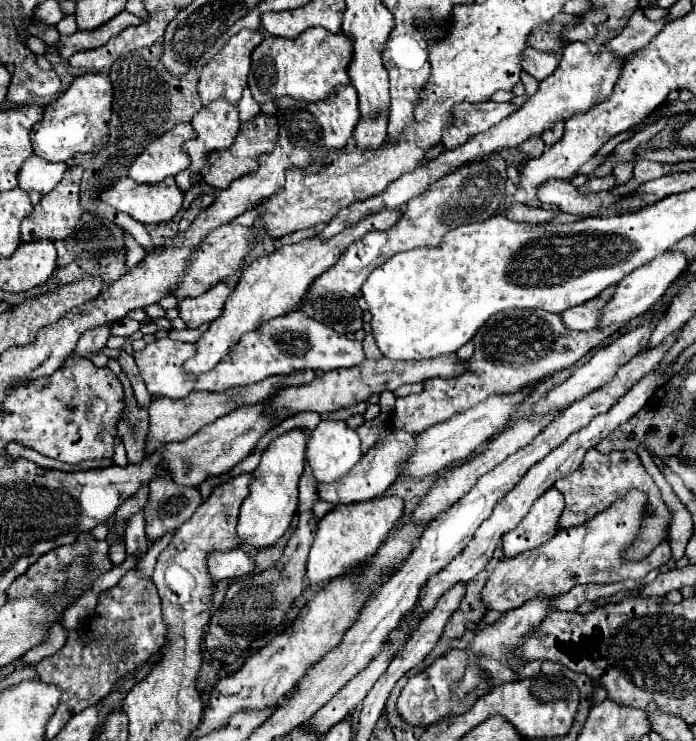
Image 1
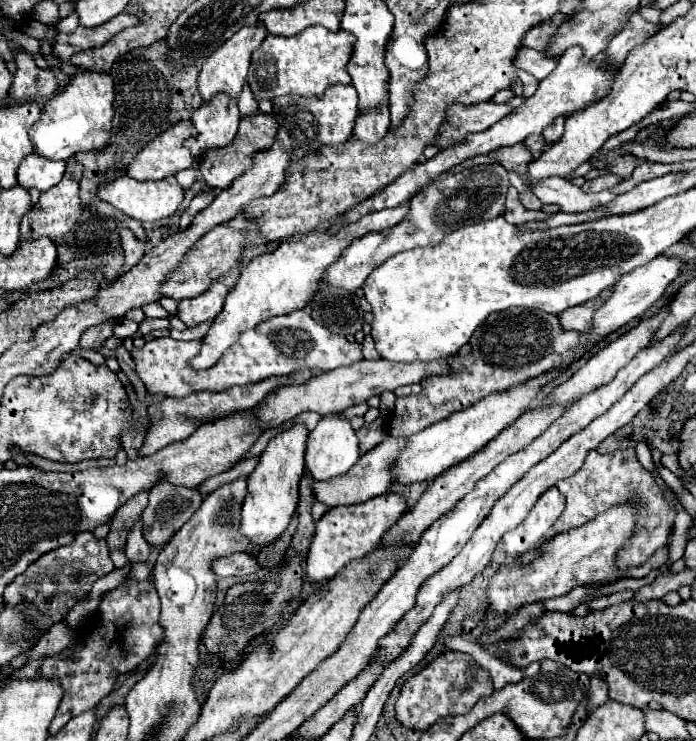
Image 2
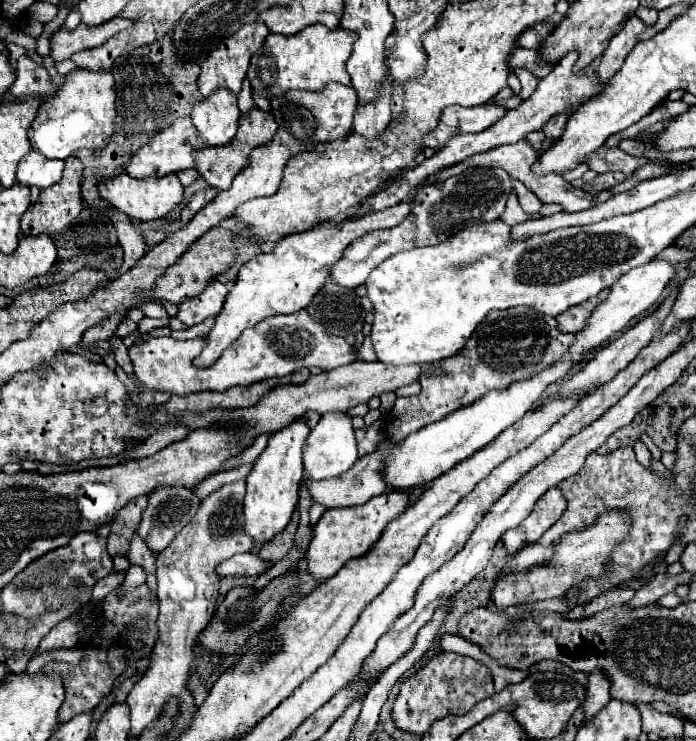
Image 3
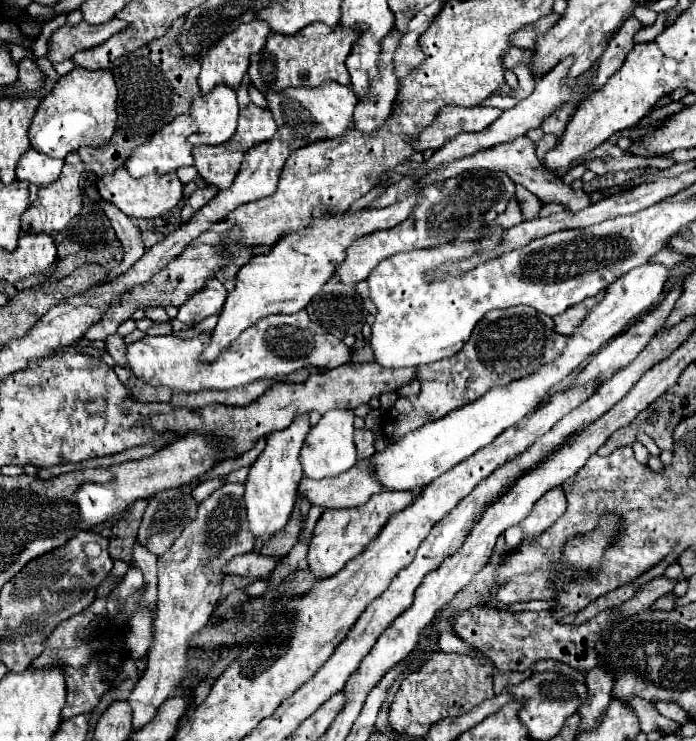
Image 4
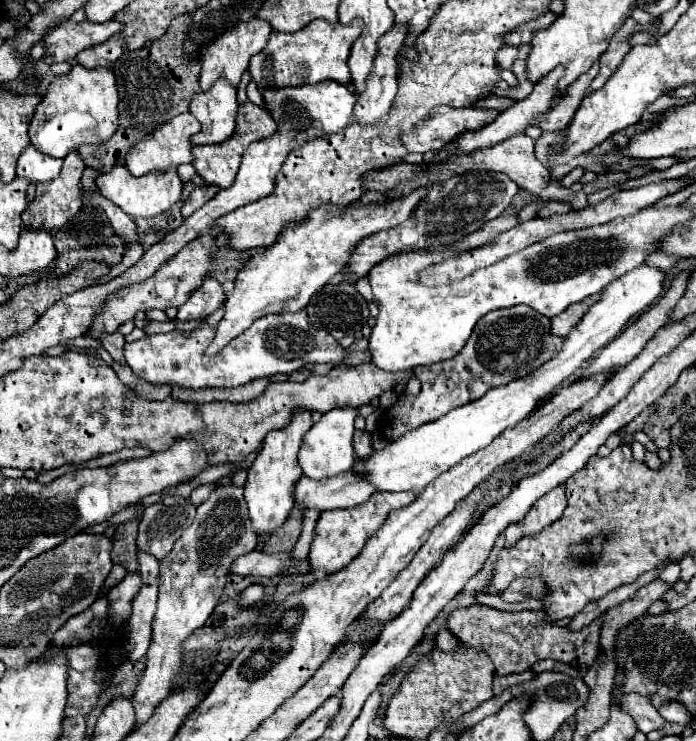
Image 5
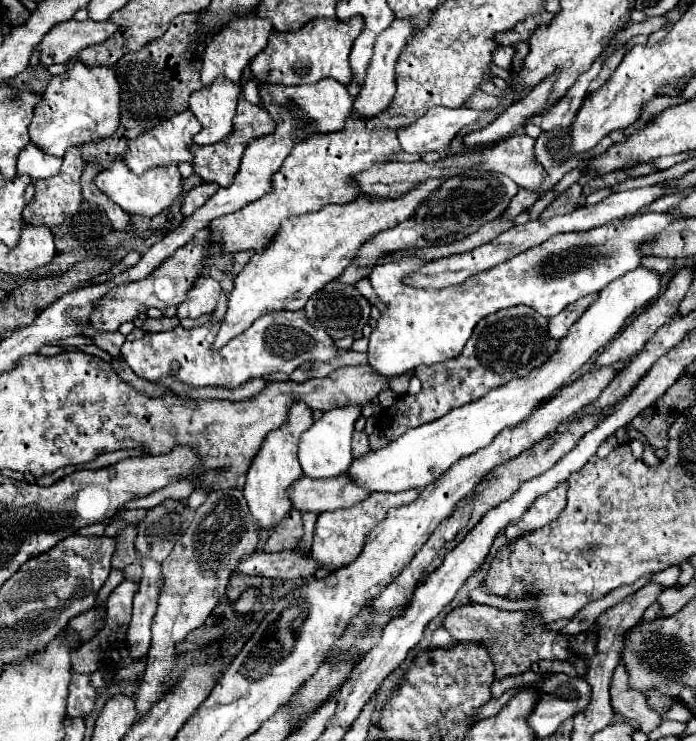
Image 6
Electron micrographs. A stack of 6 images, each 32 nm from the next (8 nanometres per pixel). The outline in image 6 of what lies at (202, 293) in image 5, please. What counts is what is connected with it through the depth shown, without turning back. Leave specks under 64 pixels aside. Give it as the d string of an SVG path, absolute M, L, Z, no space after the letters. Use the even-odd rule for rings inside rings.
M202 276L202 280L198 280L192 290L188 290L188 298L178 306L178 318L184 320L212 314L216 310L218 296L220 296L220 284L214 278Z

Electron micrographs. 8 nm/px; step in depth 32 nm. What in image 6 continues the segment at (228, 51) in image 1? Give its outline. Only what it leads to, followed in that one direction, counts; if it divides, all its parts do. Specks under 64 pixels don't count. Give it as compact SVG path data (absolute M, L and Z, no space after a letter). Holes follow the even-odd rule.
M252 12L252 16L240 16L234 22L230 22L228 28L222 28L206 46L204 60L202 60L202 84L210 86L216 76L226 76L232 82L240 82L244 66L260 50L266 48L270 34L272 34L272 22L266 18L258 18L256 12Z

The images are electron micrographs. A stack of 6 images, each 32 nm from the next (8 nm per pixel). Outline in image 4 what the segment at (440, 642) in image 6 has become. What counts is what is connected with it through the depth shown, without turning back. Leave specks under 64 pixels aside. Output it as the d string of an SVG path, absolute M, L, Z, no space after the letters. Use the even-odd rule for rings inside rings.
M440 632L440 636L438 636L438 648L442 652L458 652L458 654L474 654L474 656L478 654L478 650L468 646L464 640L460 640L452 632Z

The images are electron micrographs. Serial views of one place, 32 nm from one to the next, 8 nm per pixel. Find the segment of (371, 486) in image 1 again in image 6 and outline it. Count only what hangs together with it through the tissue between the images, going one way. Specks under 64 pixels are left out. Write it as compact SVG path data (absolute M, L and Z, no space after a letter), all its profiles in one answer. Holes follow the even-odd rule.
M302 476L288 490L288 498L292 500L292 508L298 512L332 512L340 508L354 506L362 502L370 492L352 484L346 476L336 476L328 480L312 480Z

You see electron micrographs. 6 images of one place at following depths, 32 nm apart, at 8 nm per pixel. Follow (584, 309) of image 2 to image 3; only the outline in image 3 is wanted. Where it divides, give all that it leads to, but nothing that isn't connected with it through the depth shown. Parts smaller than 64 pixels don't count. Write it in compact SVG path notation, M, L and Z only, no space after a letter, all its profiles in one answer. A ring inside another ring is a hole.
M604 290L600 296L596 296L596 300L588 300L588 304L580 304L580 308L568 308L568 312L562 312L556 322L560 332L578 332L584 328L588 316L592 314L592 308L598 306L604 298L606 298L608 290Z

